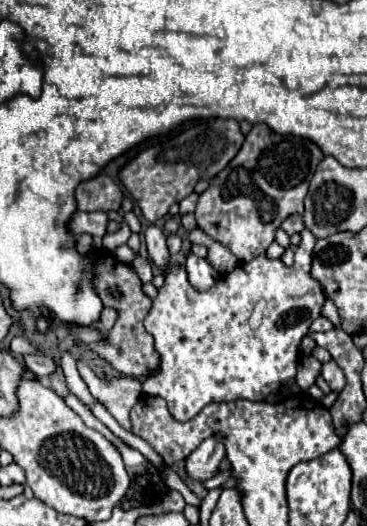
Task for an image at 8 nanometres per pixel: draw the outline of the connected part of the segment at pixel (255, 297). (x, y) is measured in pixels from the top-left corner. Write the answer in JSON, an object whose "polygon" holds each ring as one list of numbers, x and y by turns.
{"polygon":[[306,228,300,232,302,240,296,250,292,268,286,268,280,260,268,260,258,256,250,262,238,264,230,274,224,274,212,288,200,292,188,280,186,268,172,266,166,274,164,286,152,304,150,314,144,320,146,330,154,336,154,348,160,354,160,366,156,372,144,378,144,394,160,396,168,402,172,416,180,422,192,420,204,406,212,402,232,402,238,398,264,400,268,394,276,394,282,382,290,384,290,392,298,392,294,384,298,348,302,336,308,334,310,322,320,316,324,304,322,286,310,276,312,248,316,236]]}

